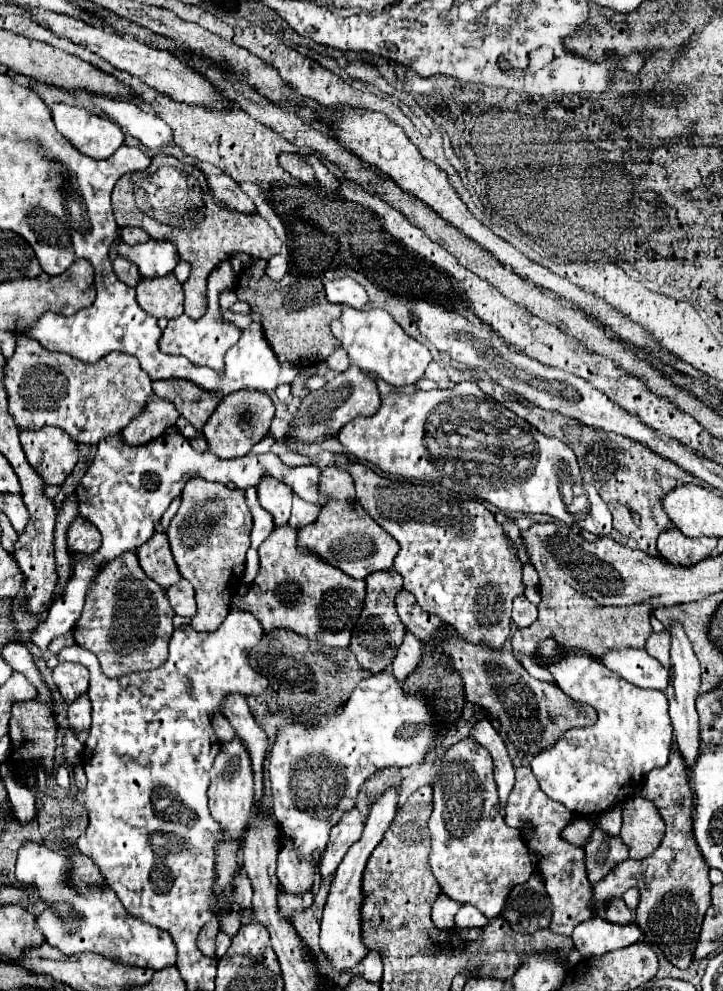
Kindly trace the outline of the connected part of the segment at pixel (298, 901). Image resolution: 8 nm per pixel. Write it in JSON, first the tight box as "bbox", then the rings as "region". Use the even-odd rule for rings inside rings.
{"bbox":[279,890,313,918],"region":[[[311,890],[303,892],[303,894],[279,892],[279,908],[287,918],[291,918],[293,912],[299,912],[301,908],[309,908],[309,904],[313,904],[313,892]]]}

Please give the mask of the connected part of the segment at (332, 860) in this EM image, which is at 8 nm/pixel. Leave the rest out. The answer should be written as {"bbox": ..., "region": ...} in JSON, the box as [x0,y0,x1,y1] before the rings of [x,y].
{"bbox":[319,806,363,876],"region":[[[355,806],[349,812],[345,812],[341,816],[341,820],[331,828],[329,844],[325,848],[323,862],[321,862],[321,868],[319,868],[321,876],[333,874],[337,870],[337,866],[343,860],[343,856],[347,854],[349,846],[359,840],[361,832],[363,832],[363,816]]]}

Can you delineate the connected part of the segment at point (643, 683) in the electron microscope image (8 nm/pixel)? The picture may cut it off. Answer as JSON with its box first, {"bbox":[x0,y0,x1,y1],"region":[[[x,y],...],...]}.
{"bbox":[599,650,669,690],"region":[[[611,650],[599,662],[639,688],[665,690],[669,684],[669,670],[645,650]]]}

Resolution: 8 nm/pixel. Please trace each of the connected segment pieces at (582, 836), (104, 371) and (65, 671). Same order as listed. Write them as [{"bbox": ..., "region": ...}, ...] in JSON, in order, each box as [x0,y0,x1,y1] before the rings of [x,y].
[{"bbox":[563,818,594,846],"region":[[[575,818],[573,822],[569,822],[563,830],[563,836],[565,840],[569,840],[571,844],[577,844],[577,846],[583,846],[587,836],[591,834],[591,830],[594,830],[594,824],[587,822],[587,820],[581,820],[581,818]]]},{"bbox":[5,336,153,444],"region":[[[19,336],[17,340],[17,352],[5,362],[5,388],[9,390],[9,412],[21,430],[59,426],[75,442],[97,444],[105,436],[119,434],[137,418],[153,394],[151,378],[129,354],[113,352],[97,364],[85,364],[63,352],[45,352],[29,338]]]},{"bbox":[53,662,89,704],"region":[[[63,662],[63,664],[57,664],[57,668],[53,670],[53,680],[55,680],[57,690],[61,692],[63,700],[67,704],[71,704],[79,694],[83,694],[87,690],[89,670],[83,664]]]}]

